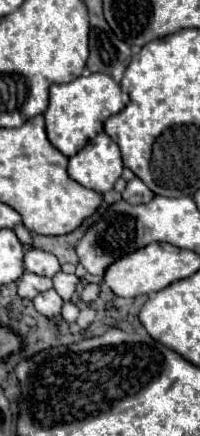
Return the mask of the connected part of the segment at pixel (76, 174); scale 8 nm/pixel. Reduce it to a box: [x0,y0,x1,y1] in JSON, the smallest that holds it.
[67,132,123,194]

